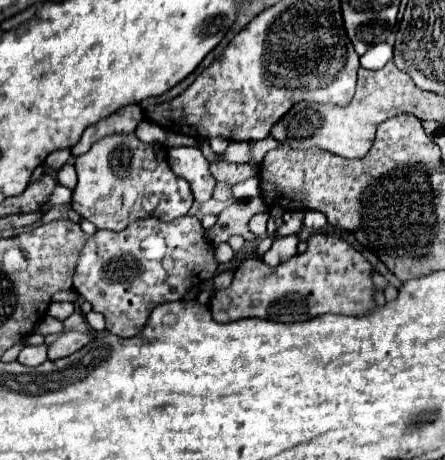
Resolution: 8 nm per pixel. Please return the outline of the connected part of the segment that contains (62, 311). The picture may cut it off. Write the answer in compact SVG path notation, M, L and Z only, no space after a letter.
M52 302L50 308L48 308L48 314L58 318L58 320L66 320L72 312L74 312L74 304L72 302Z

